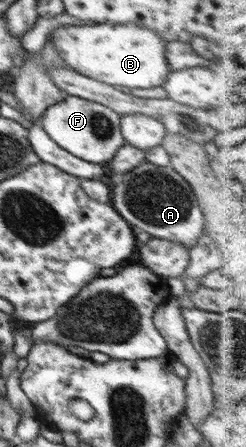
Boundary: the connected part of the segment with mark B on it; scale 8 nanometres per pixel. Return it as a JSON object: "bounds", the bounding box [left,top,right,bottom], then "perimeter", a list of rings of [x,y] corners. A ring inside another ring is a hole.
{"bounds":[48,23,171,89],"perimeter":[[[84,23],[62,25],[48,35],[48,42],[56,48],[62,61],[81,75],[130,89],[148,89],[162,86],[171,73],[166,60],[167,42],[154,30],[136,23]]]}

